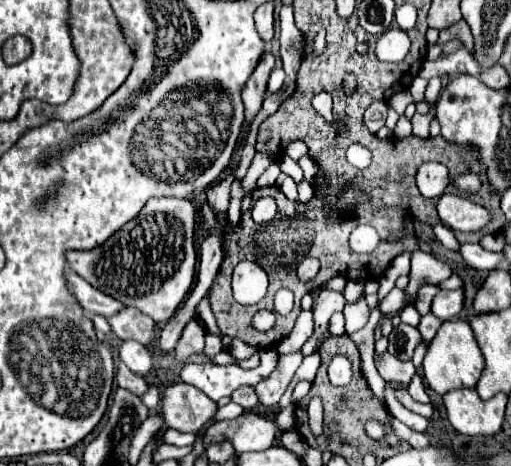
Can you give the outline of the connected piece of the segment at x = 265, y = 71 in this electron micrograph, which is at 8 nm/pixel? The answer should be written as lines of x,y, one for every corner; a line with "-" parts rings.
267,50
263,54
263,58
259,60
255,72
251,74
251,78
247,80
245,88
243,88
243,104
245,104
245,130
249,130
253,118
257,116
257,110
261,110
261,102
265,100
267,94
267,80
271,76
273,70
273,54

